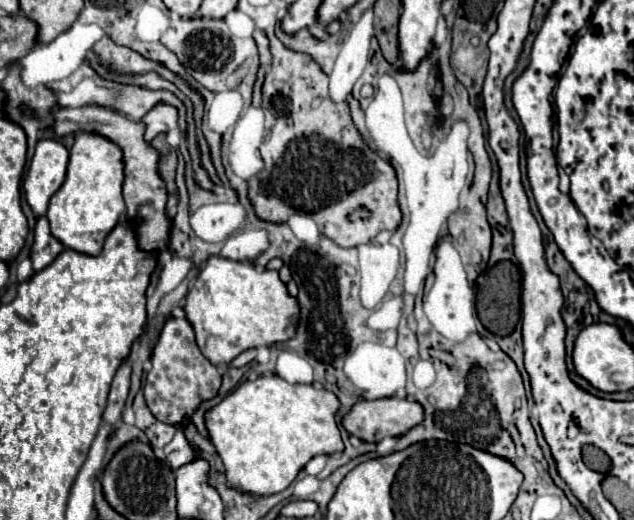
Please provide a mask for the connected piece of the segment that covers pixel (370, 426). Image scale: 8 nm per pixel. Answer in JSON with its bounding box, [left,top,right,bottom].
[342,398,424,442]

